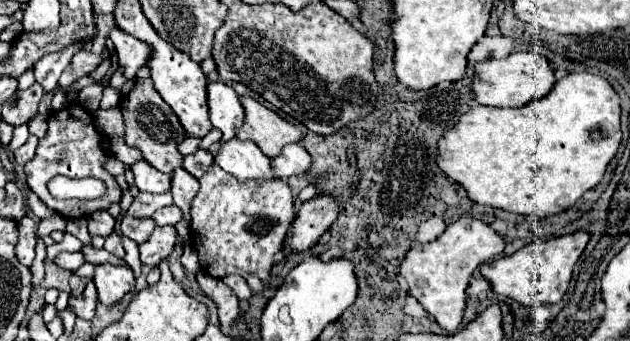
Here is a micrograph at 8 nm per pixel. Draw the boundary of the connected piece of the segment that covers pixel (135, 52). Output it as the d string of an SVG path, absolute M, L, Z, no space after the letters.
M118 27L112 29L110 39L118 53L118 65L124 69L126 79L134 79L136 71L146 65L146 57L150 57L150 45L130 37L128 33L118 31Z

